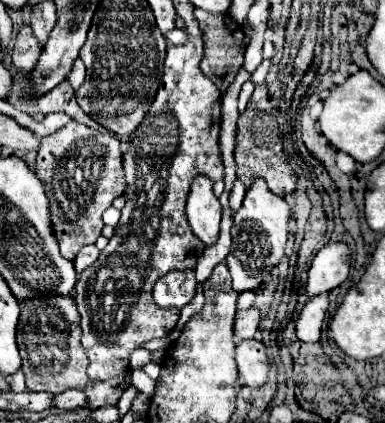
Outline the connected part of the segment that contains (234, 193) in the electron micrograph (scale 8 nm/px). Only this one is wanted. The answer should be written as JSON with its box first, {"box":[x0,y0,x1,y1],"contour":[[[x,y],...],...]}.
{"box":[228,178,246,212],"contour":[[[236,178],[232,188],[230,188],[230,200],[228,200],[228,206],[230,206],[232,212],[236,212],[240,208],[240,202],[242,202],[244,194],[246,194],[246,186]]]}

